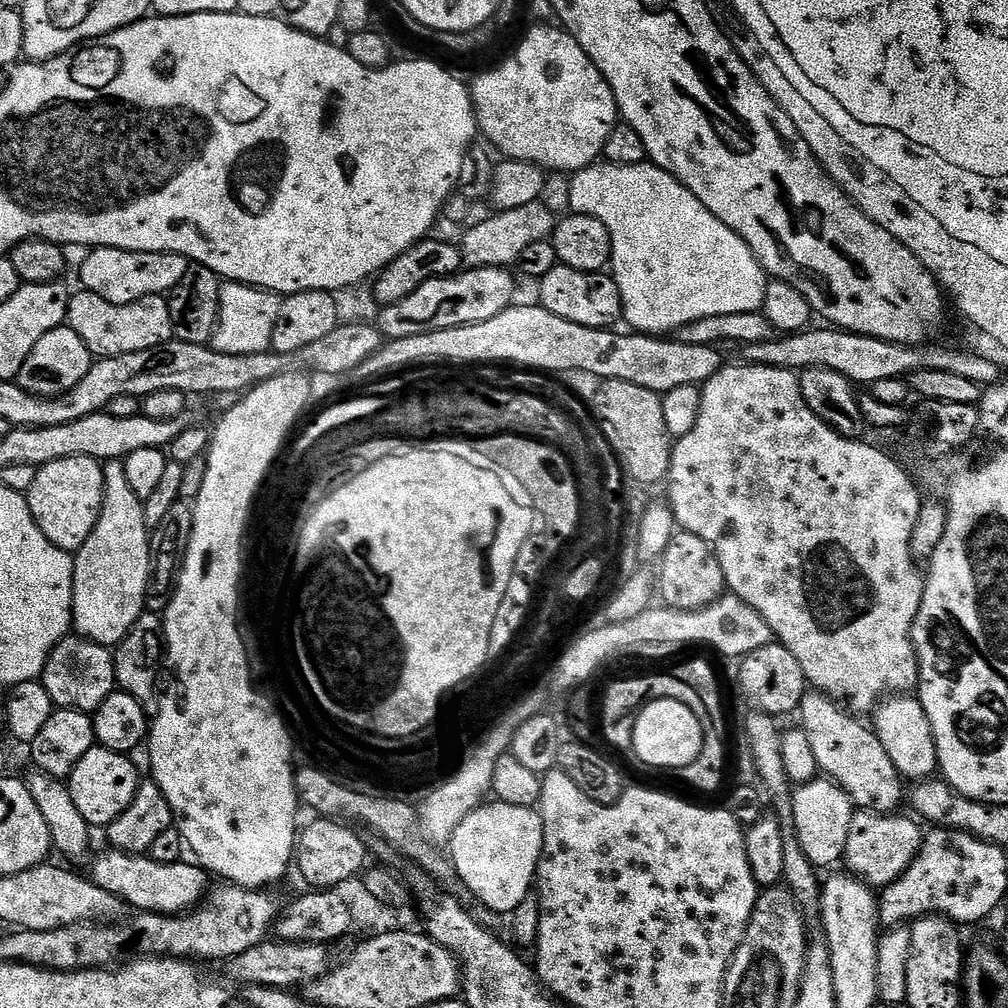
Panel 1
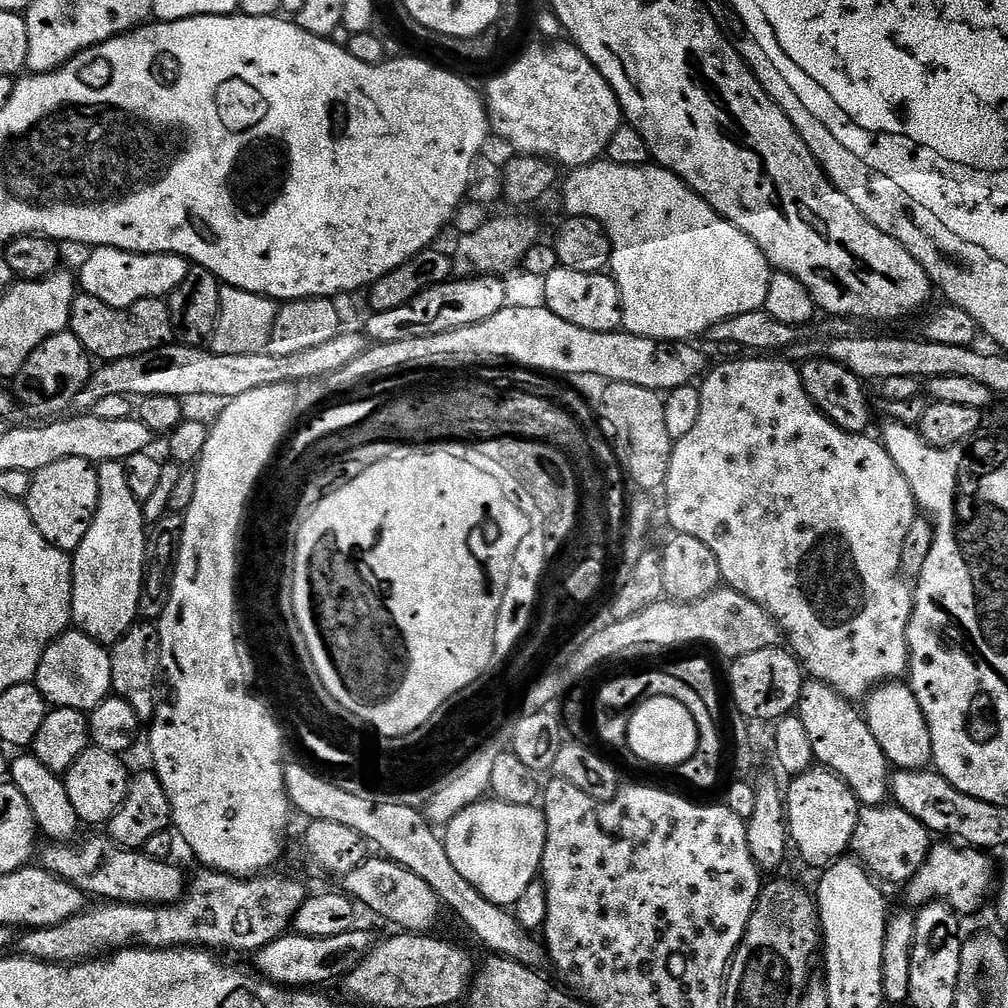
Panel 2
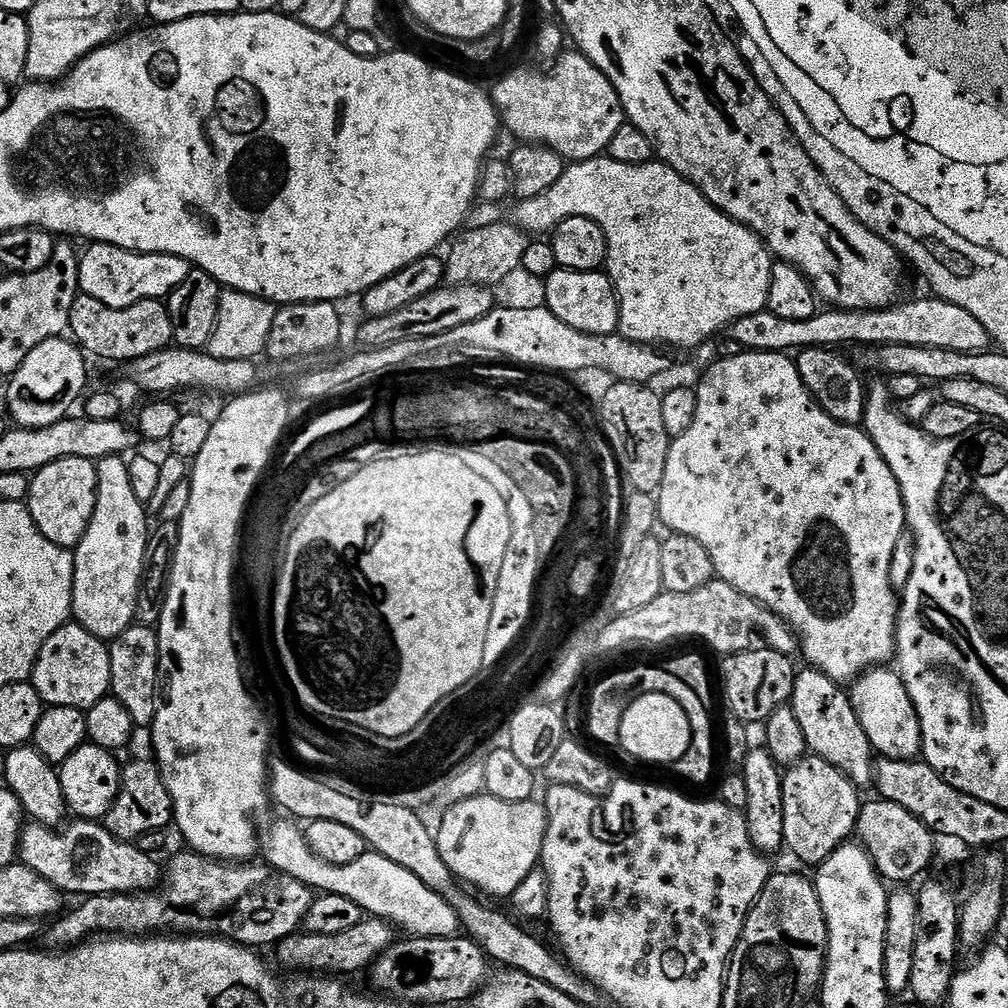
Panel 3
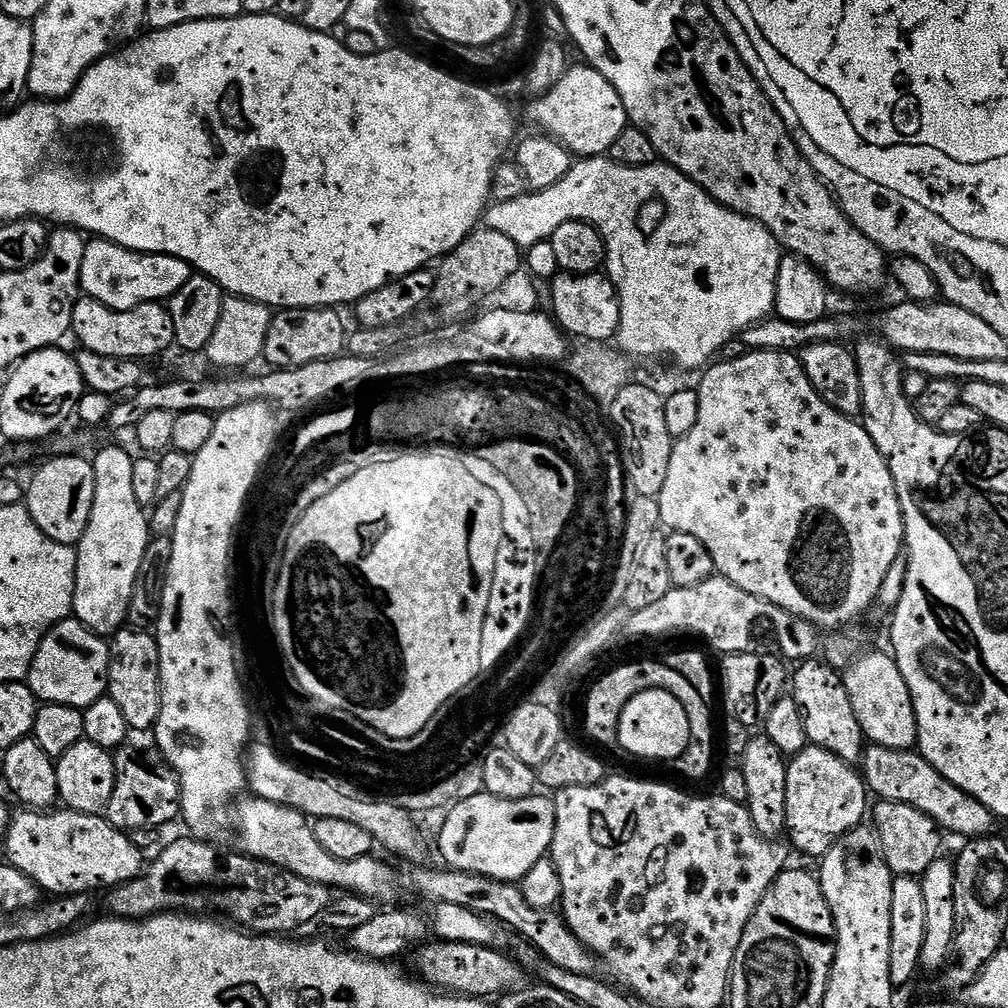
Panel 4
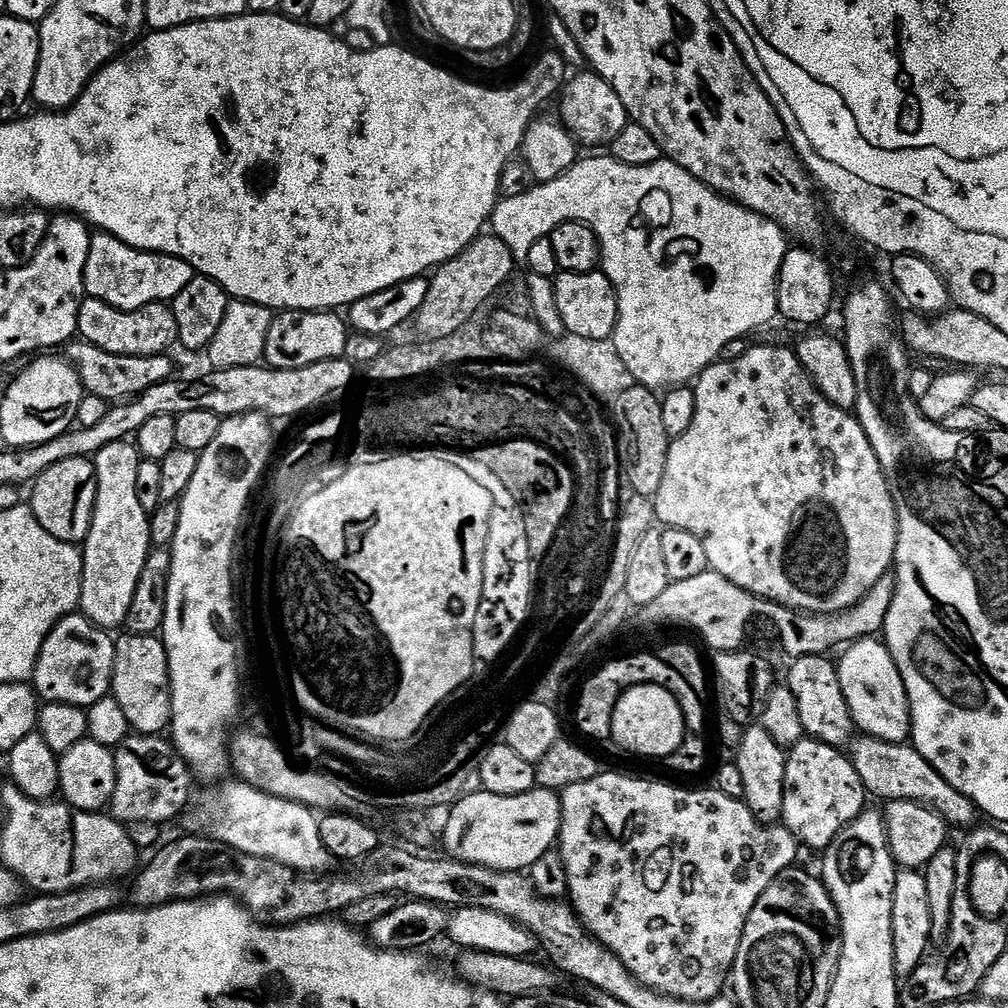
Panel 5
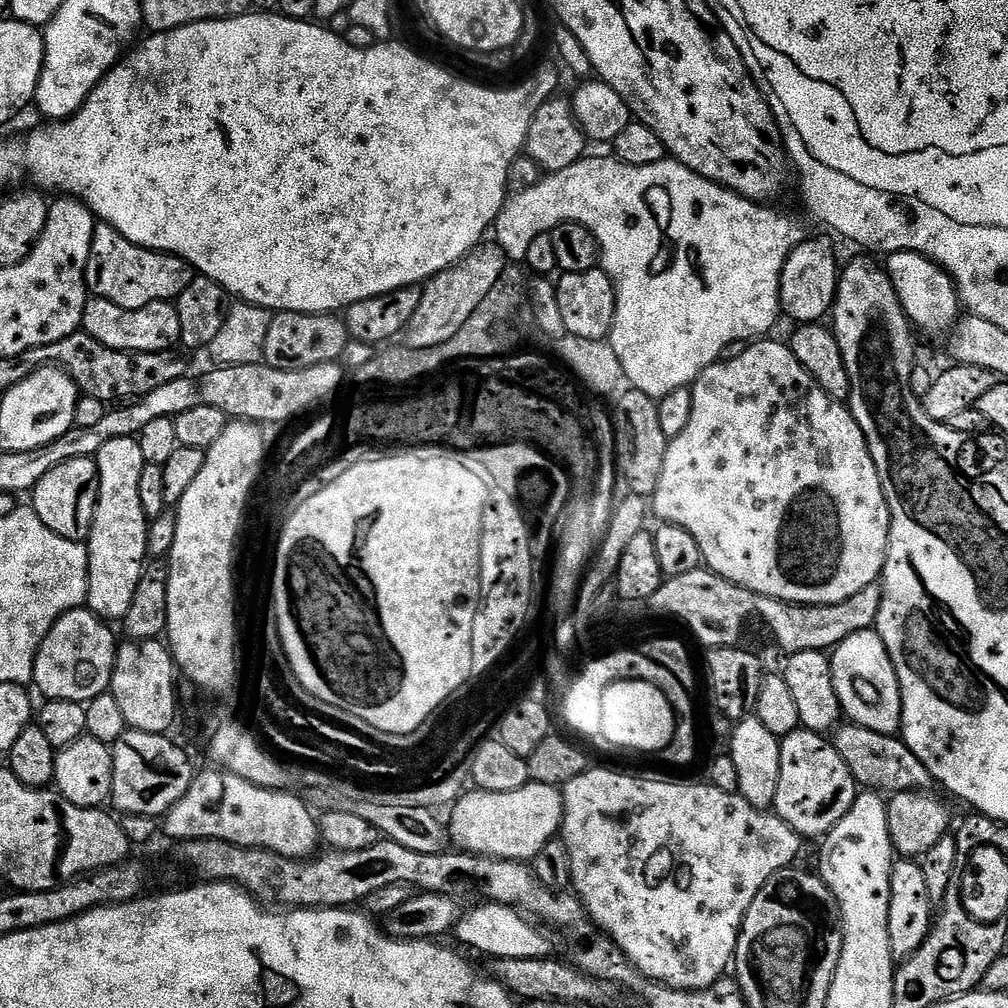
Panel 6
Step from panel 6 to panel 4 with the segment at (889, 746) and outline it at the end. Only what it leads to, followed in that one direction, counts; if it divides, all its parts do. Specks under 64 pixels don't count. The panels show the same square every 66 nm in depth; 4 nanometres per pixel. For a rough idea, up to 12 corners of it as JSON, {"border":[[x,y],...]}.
{"border":[[872,744],[873,797],[914,806],[945,833],[975,838],[998,817],[946,782],[919,751]]}

